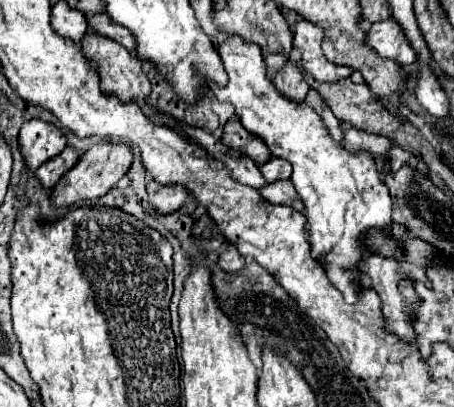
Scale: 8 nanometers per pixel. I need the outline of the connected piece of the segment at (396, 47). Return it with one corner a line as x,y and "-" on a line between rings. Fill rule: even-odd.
390,17
386,21
374,23
368,31
368,41
370,47
376,49
386,59
398,61
400,65
412,65
418,59
418,53
410,49
410,43
406,41
402,29
398,29
398,23

